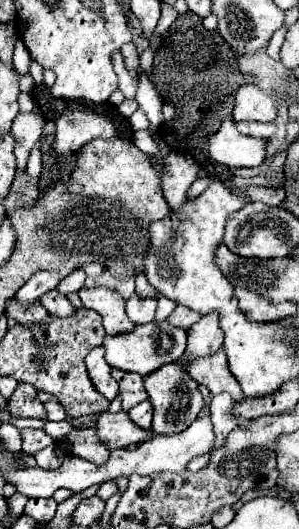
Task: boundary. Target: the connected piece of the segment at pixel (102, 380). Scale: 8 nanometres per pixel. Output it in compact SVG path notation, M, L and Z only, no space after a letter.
M94 347L88 353L86 369L88 369L88 375L90 375L92 385L96 387L96 391L102 393L108 401L112 401L118 395L118 387L116 387L116 381L110 375L108 363L104 361L104 349L102 347Z

